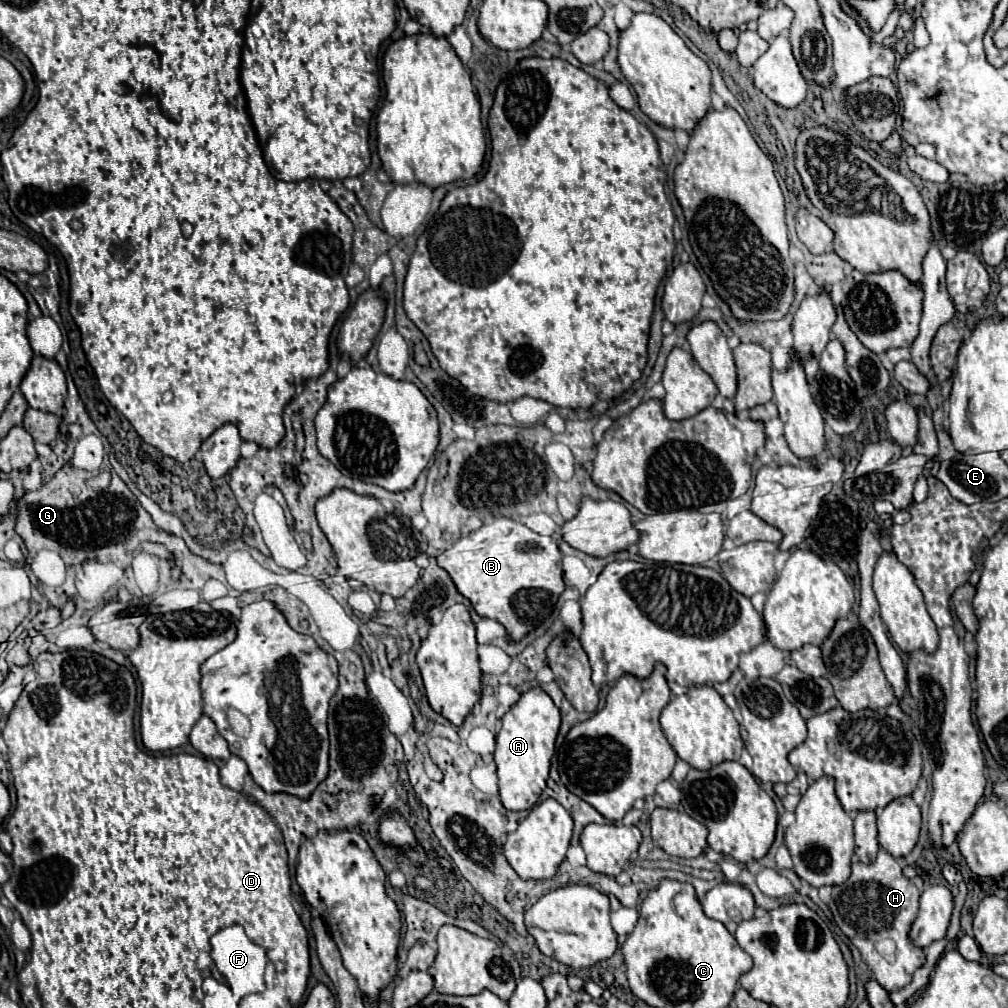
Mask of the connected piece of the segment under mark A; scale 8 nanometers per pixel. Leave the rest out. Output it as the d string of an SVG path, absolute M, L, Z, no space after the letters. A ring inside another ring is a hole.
M532 687L504 713L502 727L496 733L494 761L498 769L500 799L506 809L532 809L542 789L546 787L550 759L554 755L554 741L560 727L560 711L542 687Z

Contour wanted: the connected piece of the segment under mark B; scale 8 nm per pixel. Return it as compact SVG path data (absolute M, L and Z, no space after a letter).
M498 517L486 525L482 525L478 531L472 531L464 537L460 537L450 549L446 549L442 555L438 555L438 565L444 567L452 581L456 583L458 591L470 599L472 607L480 617L496 619L500 621L508 635L518 641L532 629L536 629L542 621L546 621L564 591L562 581L562 553L552 537L542 537L534 531L530 531L524 523Z

